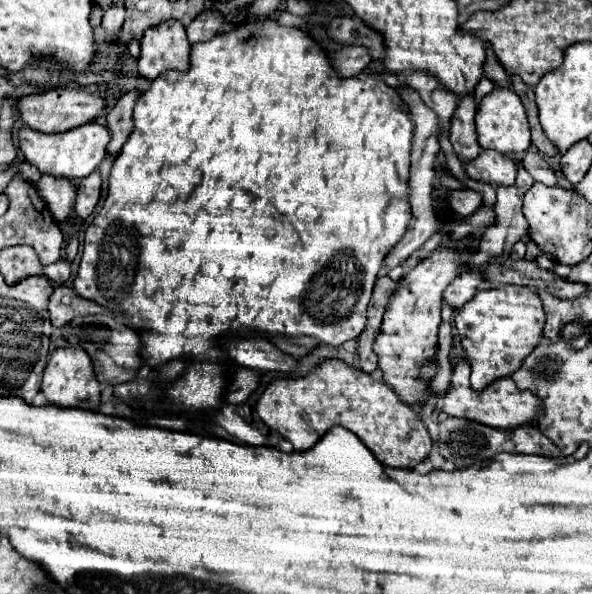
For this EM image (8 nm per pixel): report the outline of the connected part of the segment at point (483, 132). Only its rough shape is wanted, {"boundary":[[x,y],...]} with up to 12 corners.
{"boundary":[[513,88],[483,96],[475,116],[481,148],[517,156],[531,146]]}

